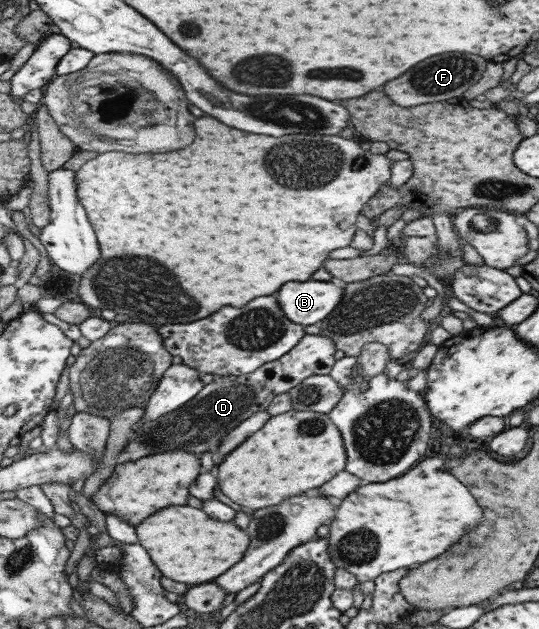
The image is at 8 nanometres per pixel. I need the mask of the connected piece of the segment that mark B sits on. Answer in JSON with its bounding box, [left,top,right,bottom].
[276,281,342,324]

